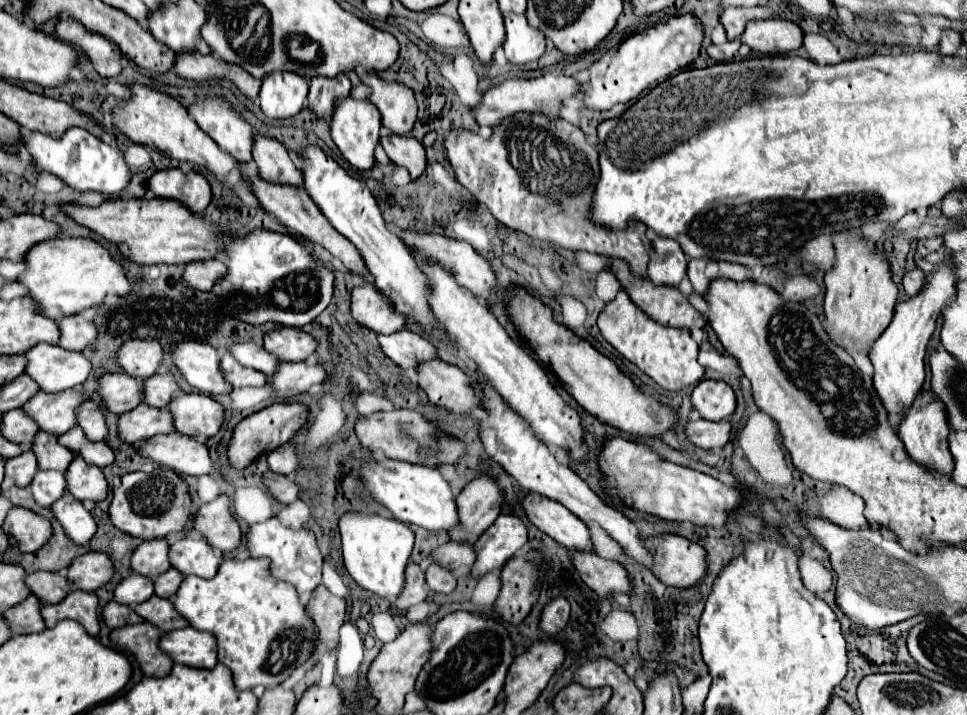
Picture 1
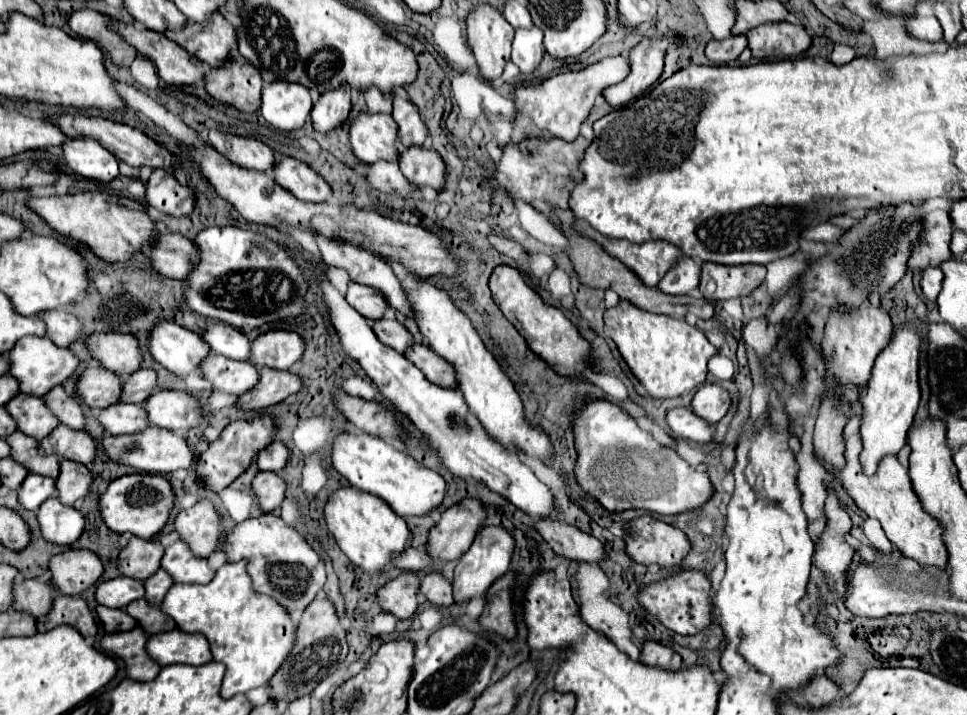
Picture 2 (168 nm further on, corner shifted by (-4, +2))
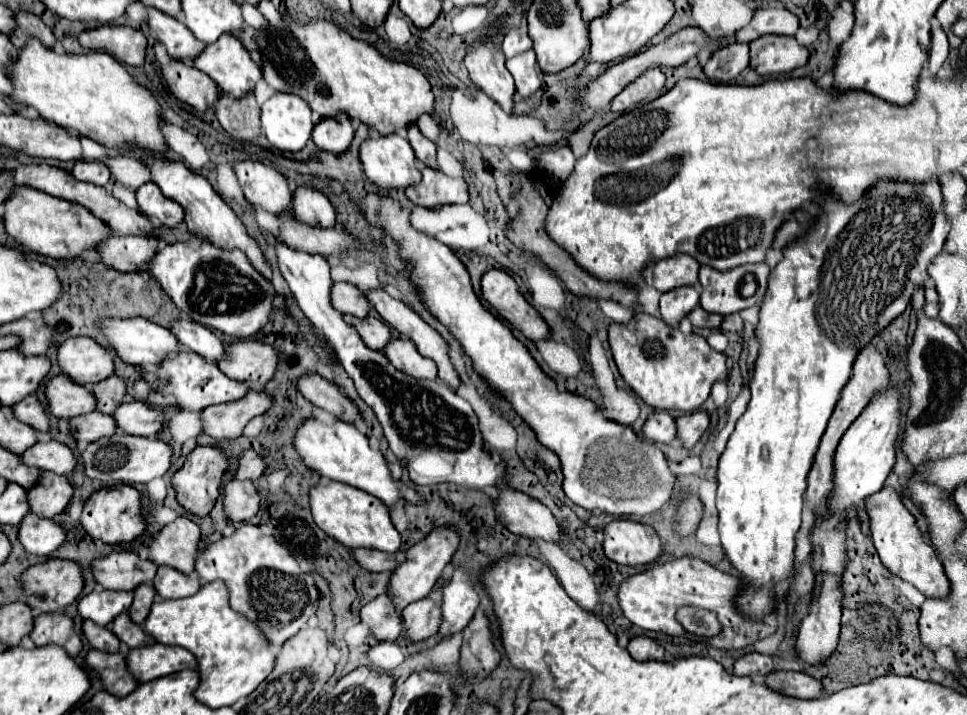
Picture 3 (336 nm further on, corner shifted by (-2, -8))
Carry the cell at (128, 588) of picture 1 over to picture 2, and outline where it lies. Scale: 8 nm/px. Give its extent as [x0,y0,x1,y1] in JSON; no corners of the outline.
[96,577,144,609]

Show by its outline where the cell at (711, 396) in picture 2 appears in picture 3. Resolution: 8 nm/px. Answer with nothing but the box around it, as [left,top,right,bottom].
[676,409,710,449]

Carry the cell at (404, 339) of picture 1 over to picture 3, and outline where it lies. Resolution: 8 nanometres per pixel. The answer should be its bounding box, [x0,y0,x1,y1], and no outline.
[352,315,392,351]

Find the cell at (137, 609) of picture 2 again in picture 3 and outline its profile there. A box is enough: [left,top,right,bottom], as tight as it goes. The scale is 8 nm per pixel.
[112,613,154,649]

